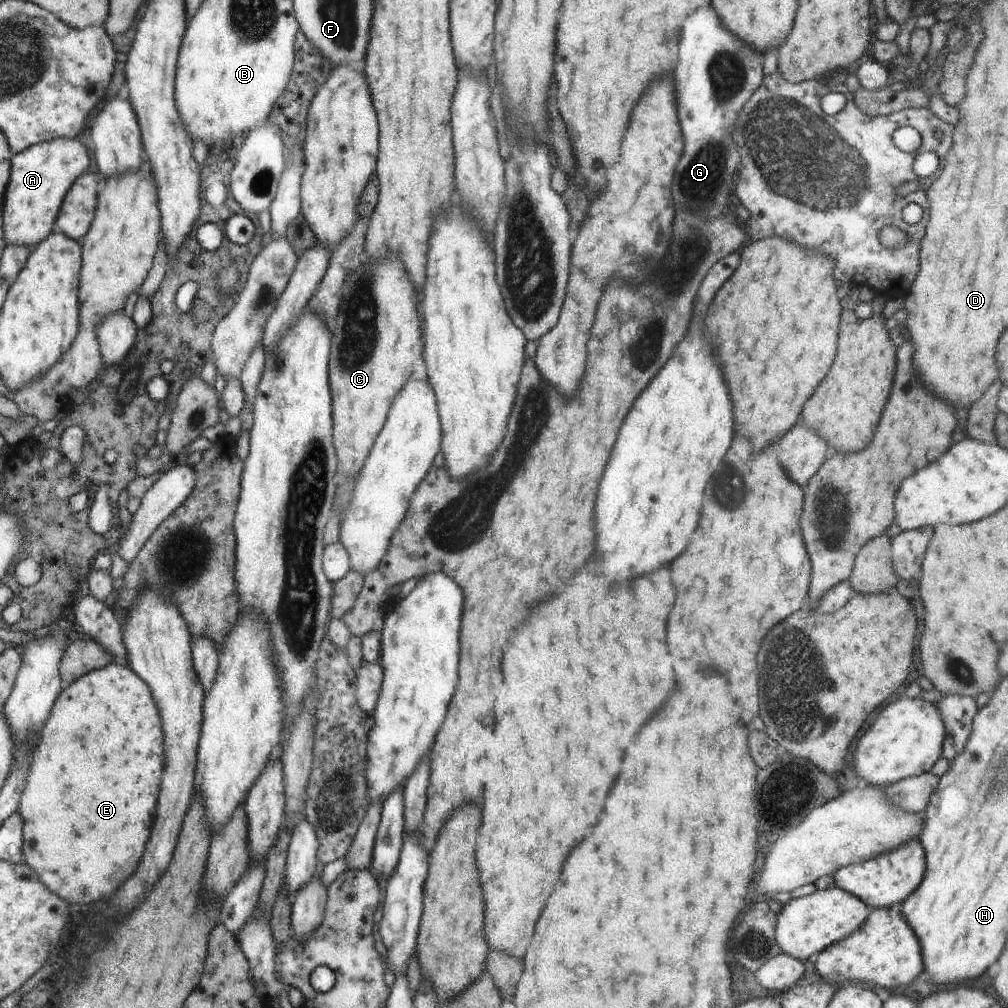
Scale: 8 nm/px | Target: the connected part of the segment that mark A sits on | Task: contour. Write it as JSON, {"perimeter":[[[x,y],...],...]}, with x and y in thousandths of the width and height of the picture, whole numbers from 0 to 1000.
{"perimeter":[[[54,137],[30,145],[12,157],[12,185],[8,187],[8,208],[3,208],[3,226],[8,228],[7,242],[32,247],[48,236],[65,190],[87,169],[87,153],[79,137]]]}

